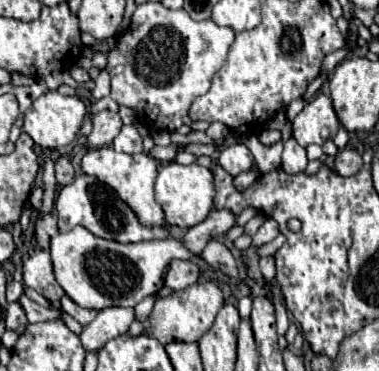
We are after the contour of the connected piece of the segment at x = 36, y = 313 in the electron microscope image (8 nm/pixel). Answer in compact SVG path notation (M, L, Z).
M25 294L19 298L19 304L27 312L29 322L49 322L49 320L61 320L63 318L63 312L57 306L55 308L43 308L37 302L33 302L31 298L27 298Z

